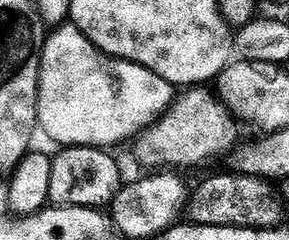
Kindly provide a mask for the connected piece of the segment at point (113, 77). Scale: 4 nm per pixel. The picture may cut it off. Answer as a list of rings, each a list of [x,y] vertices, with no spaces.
[[[64,23],[59,26],[60,29],[56,34],[49,36],[44,45],[44,58],[42,67],[40,68],[40,103],[38,105],[38,125],[48,137],[53,137],[57,141],[57,146],[71,147],[74,145],[91,145],[93,147],[112,147],[108,145],[116,145],[119,141],[135,138],[136,134],[145,129],[147,125],[151,125],[174,100],[174,86],[166,83],[166,79],[162,79],[158,75],[154,75],[154,71],[150,71],[141,65],[135,65],[129,61],[118,61],[108,57],[106,54],[100,52],[100,48],[86,36],[79,26]]]

